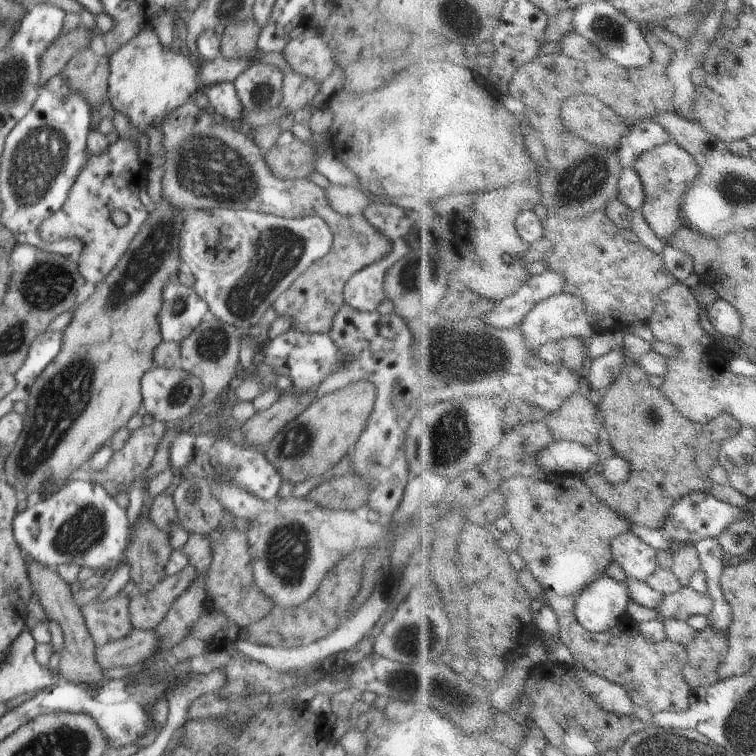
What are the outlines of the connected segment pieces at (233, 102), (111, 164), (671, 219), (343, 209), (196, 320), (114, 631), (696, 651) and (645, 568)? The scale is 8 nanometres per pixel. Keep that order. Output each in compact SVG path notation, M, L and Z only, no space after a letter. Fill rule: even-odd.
M234 81L211 85L207 88L207 96L213 112L230 120L242 120L243 107L238 99Z
M118 138L115 144L109 144L104 153L90 154L88 163L74 182L63 208L40 226L39 236L44 241L60 241L77 237L85 243L85 250L76 259L78 260L80 275L85 282L90 282L90 284L98 285L108 277L108 274L118 264L120 258L126 253L149 218L149 208L146 208L139 200L140 191L146 188L148 184L149 168L140 161L138 149L137 141ZM116 210L121 210L128 215L128 222L122 228L118 228L112 222L112 212L116 212Z
M670 141L656 150L642 154L635 166L642 175L646 198L643 204L645 220L664 243L685 225L682 208L686 204L688 192L694 188L694 182L702 176L702 166L694 154L676 141Z
M330 184L324 190L331 208L339 216L363 215L364 210L372 203L369 196L355 186Z
M177 279L169 281L161 294L163 304L157 315L161 338L180 343L206 318L209 307L192 287L181 284Z
M119 592L108 601L83 605L81 614L95 646L116 642L134 630L130 621L130 599Z
M710 625L700 636L687 646L688 666L685 677L693 690L708 688L721 682L720 666L728 656L733 638L728 631L720 632Z
M634 530L614 539L613 553L615 560L625 570L628 578L637 578L647 583L659 569L658 549L648 544Z

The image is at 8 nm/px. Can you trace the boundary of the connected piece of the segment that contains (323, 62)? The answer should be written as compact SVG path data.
M311 26L296 32L282 53L293 72L314 80L318 85L332 75L336 66L332 50Z

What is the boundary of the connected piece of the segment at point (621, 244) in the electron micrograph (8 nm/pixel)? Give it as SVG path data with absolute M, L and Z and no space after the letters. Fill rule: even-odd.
M596 212L584 220L570 220L570 218L549 214L543 223L546 228L545 238L555 241L554 252L547 256L549 270L566 274L568 284L563 292L576 294L584 299L588 306L588 316L597 332L624 331L635 323L648 324L665 292L680 282L676 274L669 270L669 265L666 264L666 258L662 253L657 254L654 250L650 250L634 230L616 224L607 212Z

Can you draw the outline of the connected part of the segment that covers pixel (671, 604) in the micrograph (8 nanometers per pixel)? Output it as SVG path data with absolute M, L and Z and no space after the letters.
M691 586L684 587L680 592L665 595L665 599L658 608L663 620L690 620L692 616L704 615L709 617L716 606L711 591L702 594Z

